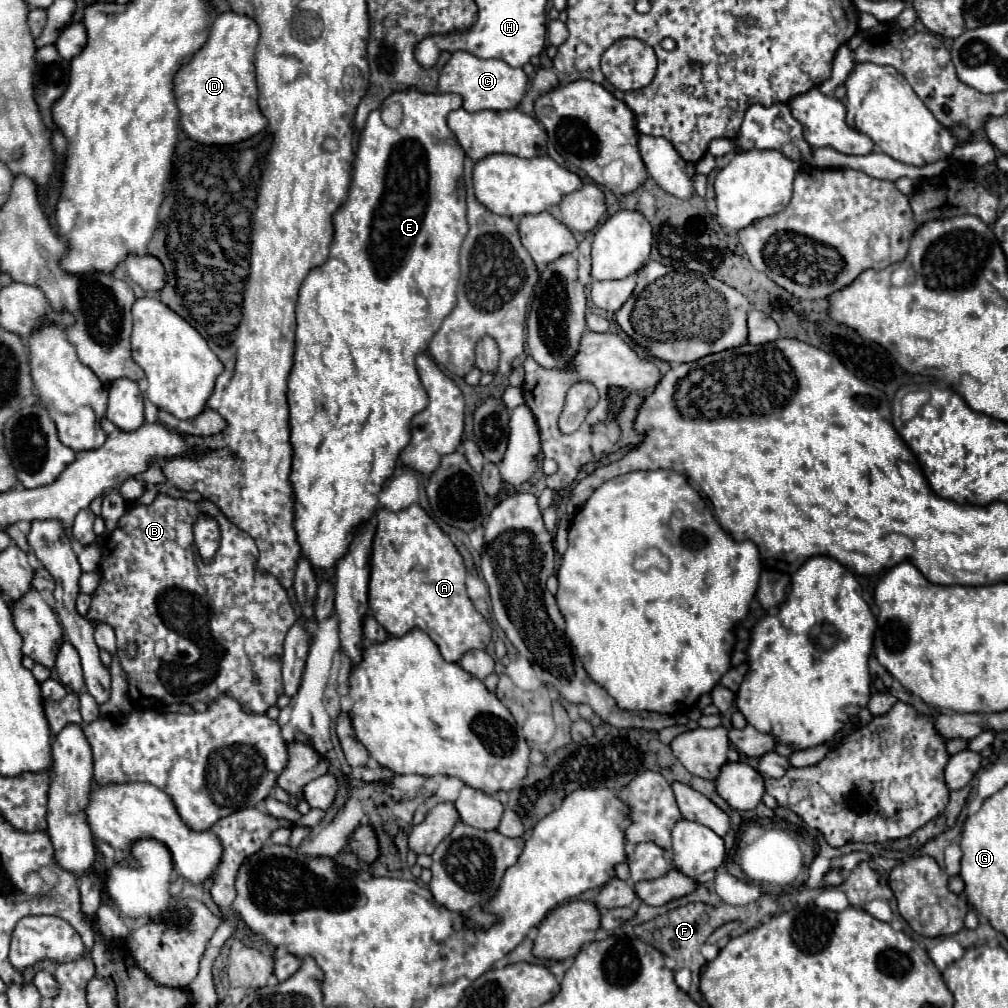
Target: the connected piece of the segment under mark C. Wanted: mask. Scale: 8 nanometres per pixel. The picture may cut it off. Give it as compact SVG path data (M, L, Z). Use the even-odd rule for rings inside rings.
M455 51L439 75L439 91L459 93L463 97L463 109L467 111L515 109L519 107L527 91L527 83L529 79L523 73L523 69L509 67L507 63L501 63L499 59L477 59L475 55L469 55L465 51Z

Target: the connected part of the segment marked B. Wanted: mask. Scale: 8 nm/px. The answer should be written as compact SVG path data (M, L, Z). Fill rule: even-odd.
M159 493L149 507L137 505L127 509L103 547L99 561L101 583L93 593L93 601L85 617L91 623L107 623L113 627L117 635L117 655L127 675L129 697L133 701L139 703L151 699L159 707L173 703L193 705L195 701L211 705L221 695L231 695L245 713L253 715L263 715L271 705L275 705L277 697L283 693L283 639L289 627L297 623L297 615L279 581L255 571L257 555L259 551L255 541L245 531L237 529L209 499L189 501ZM199 513L213 515L221 527L221 545L211 565L201 563L197 547L191 545L191 525ZM129 641L139 645L135 659L127 659L125 655L125 645Z

